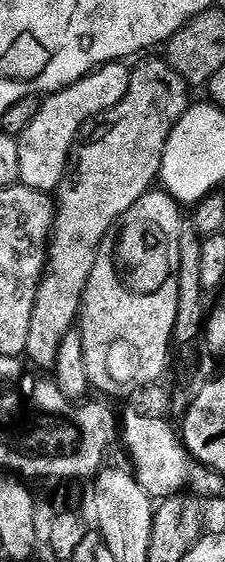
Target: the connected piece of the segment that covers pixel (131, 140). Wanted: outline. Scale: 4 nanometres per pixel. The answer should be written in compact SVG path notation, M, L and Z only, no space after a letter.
M166 60L143 61L131 69L129 91L125 91L125 99L117 103L109 111L98 113L81 127L77 139L73 143L71 153L67 156L67 170L58 189L53 193L55 206L55 222L51 224L51 239L47 264L43 266L43 279L39 283L37 299L33 303L33 319L29 319L29 343L25 354L26 360L44 371L54 370L57 363L57 351L61 351L61 339L69 335L81 317L83 297L87 293L87 284L95 261L99 258L99 250L109 234L118 226L119 218L137 203L146 193L152 192L159 181L161 159L165 155L165 143L169 143L169 135L175 124L185 115L189 98L189 86L183 77L173 71Z

